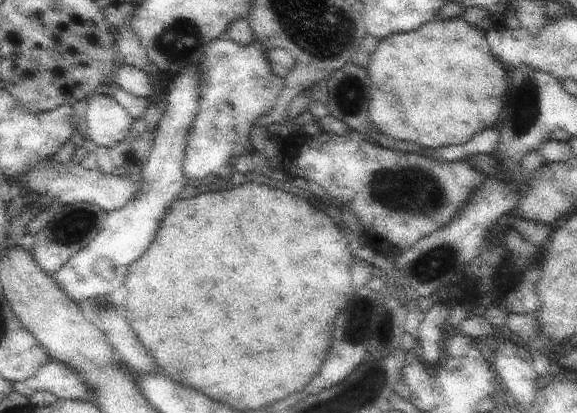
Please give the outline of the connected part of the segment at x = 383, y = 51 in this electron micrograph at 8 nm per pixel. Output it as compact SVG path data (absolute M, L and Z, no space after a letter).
M460 16L434 19L418 29L381 39L367 70L372 80L370 117L375 126L391 139L414 142L437 151L441 147L465 144L486 128L499 128L510 72L492 53L485 32Z

